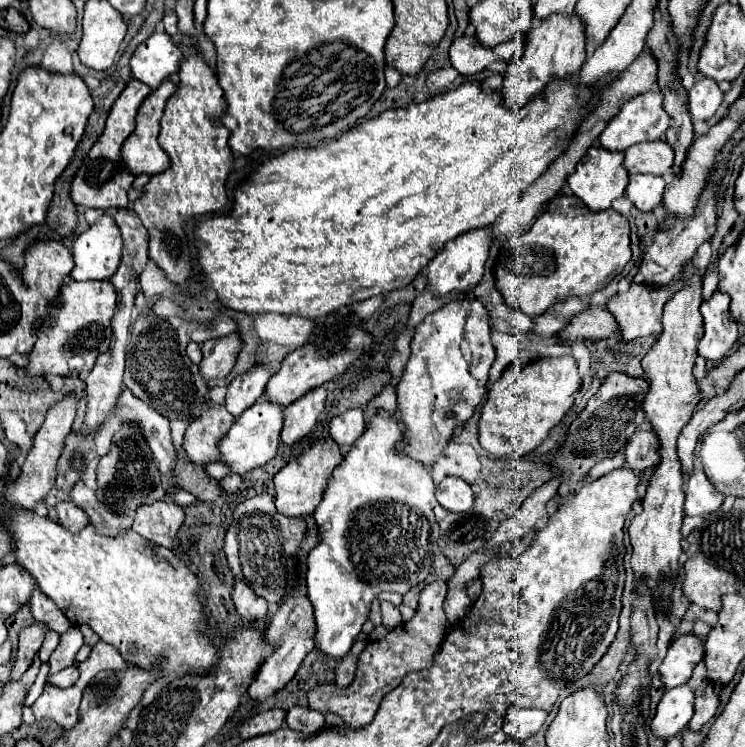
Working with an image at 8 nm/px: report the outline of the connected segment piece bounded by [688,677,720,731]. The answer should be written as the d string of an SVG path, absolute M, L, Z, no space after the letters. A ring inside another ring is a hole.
M704 677L704 685L700 689L696 689L696 705L694 705L694 717L690 719L690 729L698 731L708 719L712 719L716 715L720 697L714 689L714 685Z

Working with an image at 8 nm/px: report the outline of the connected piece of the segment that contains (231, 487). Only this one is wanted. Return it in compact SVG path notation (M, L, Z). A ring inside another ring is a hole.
M226 475L224 479L218 481L218 487L220 487L224 493L234 493L234 491L238 491L240 483L242 483L242 477L240 477L240 475Z

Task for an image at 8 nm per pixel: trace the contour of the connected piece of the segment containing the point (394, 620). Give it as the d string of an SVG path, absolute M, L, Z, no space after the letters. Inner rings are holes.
M382 601L382 623L390 629L394 629L402 623L402 617L400 617L400 611L398 611L396 605L392 605L388 601Z

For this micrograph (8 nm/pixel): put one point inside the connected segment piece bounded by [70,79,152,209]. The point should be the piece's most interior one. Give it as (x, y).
(102, 180)

